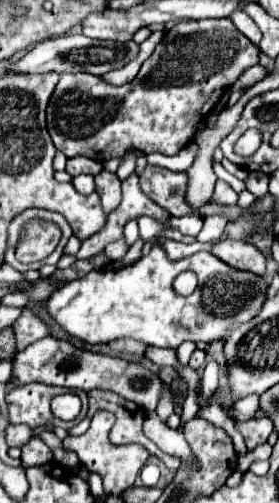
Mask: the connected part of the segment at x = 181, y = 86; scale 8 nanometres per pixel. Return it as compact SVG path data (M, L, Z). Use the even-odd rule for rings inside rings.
M205 19L205 21L179 21L173 29L167 31L165 39L157 45L157 49L153 51L153 55L141 65L141 71L137 73L137 77L127 83L127 85L121 85L121 87L115 87L115 85L109 85L105 83L101 77L93 77L93 75L87 75L87 73L61 73L59 75L59 83L49 99L49 105L47 105L47 131L53 139L53 145L57 147L57 151L65 153L67 157L77 157L77 155L85 155L85 157L91 157L91 159L97 159L97 161L107 161L111 157L119 157L123 155L125 151L129 151L131 147L141 147L141 151L159 151L159 153L169 153L169 155L175 155L179 149L183 149L187 143L193 141L193 131L195 131L195 125L201 123L215 107L217 103L221 101L223 97L223 91L229 89L237 77L251 65L257 65L259 63L259 47L253 45L243 33L237 31L237 27L233 25L231 19Z

